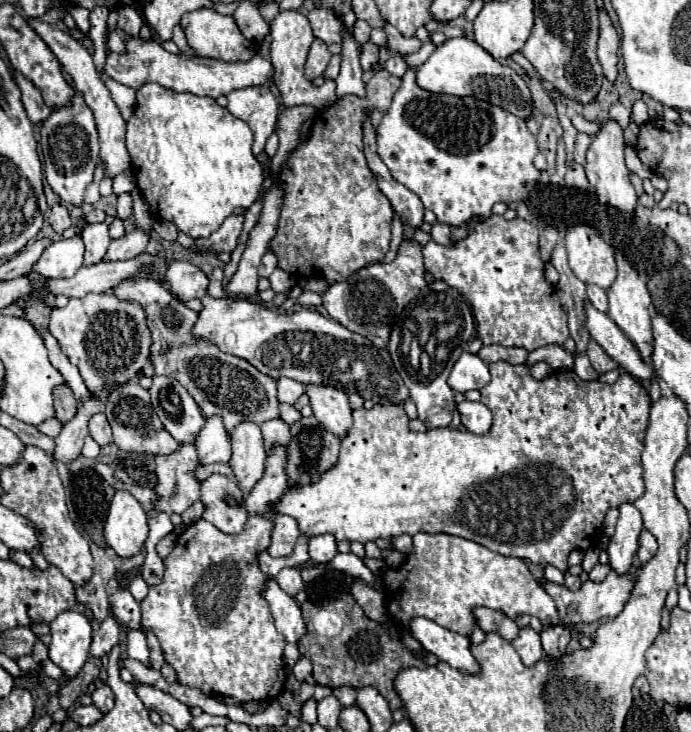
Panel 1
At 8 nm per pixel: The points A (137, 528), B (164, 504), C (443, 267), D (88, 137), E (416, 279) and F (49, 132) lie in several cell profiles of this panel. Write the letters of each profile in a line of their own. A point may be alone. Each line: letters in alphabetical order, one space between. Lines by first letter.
A
B
C
D F
E

